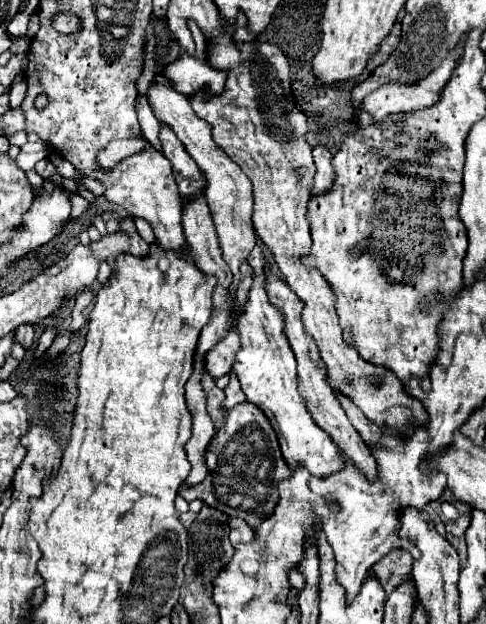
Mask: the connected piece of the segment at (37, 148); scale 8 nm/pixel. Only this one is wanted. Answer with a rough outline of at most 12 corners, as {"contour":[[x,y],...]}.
{"contour":[[44,141],[26,143],[16,157],[24,171],[48,157]]}

